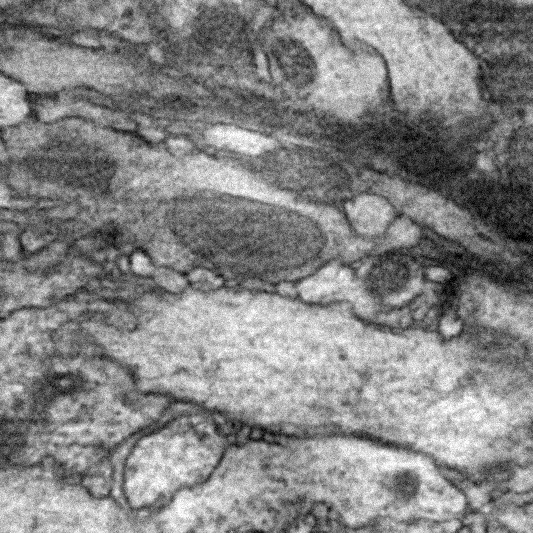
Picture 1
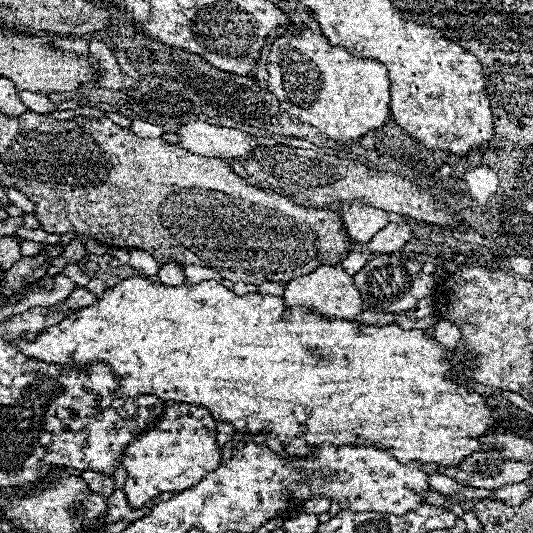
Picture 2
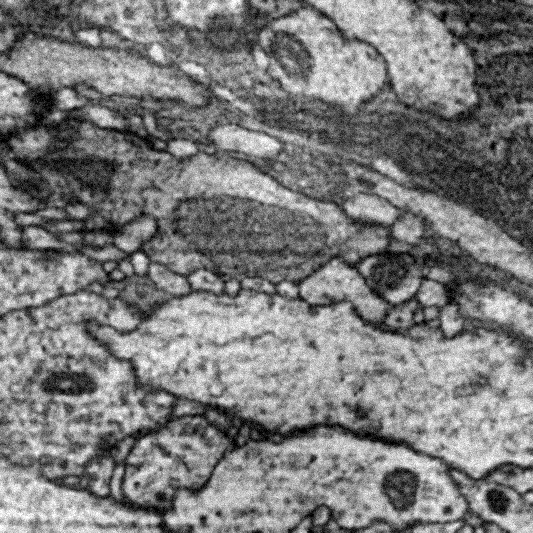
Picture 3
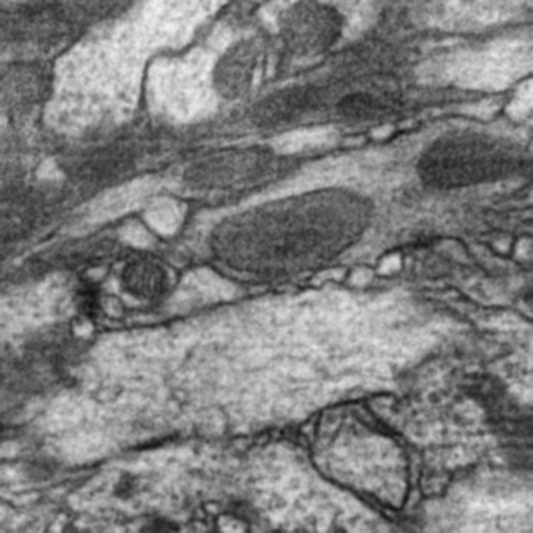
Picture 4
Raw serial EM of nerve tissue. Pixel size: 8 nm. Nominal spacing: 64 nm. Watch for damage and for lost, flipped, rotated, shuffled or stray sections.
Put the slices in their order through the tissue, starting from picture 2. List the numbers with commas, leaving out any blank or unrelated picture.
2, 4, 1, 3

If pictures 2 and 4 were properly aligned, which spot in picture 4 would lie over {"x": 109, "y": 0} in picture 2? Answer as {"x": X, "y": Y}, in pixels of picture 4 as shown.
{"x": 423, "y": 0}

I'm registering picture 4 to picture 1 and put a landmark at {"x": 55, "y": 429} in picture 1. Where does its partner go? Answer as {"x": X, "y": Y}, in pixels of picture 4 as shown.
{"x": 477, "y": 429}

